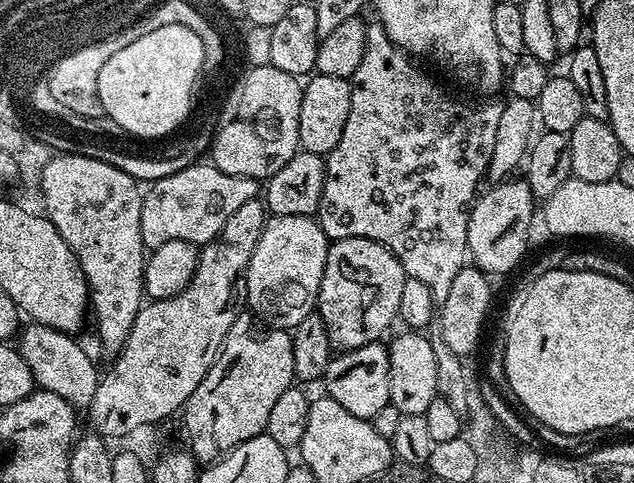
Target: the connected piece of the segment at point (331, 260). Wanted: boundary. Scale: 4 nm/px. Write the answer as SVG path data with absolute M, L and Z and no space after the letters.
M366 238L334 240L328 245L328 257L322 274L322 286L318 290L315 311L326 322L326 334L330 334L333 349L347 350L379 341L380 335L398 317L398 302L402 295L402 282L406 279L404 267L385 244Z

